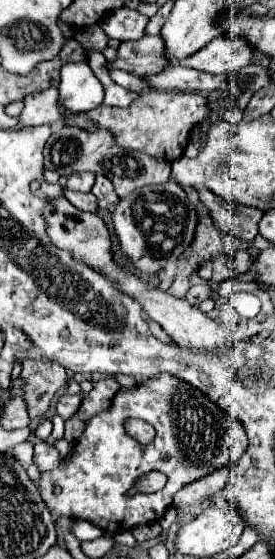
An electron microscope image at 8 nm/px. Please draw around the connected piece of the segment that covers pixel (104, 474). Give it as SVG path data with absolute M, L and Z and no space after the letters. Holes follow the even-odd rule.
M157 376L157 380L147 380L137 388L121 388L113 398L113 408L89 420L81 440L75 444L71 460L63 462L61 468L55 468L53 472L41 474L37 484L53 516L63 514L75 520L87 520L109 534L117 534L141 524L157 522L165 514L165 506L171 506L173 496L181 486L203 478L215 468L237 464L245 448L247 436L237 420L227 416L227 412L221 412L221 408L211 400L205 400L201 392L189 388L183 380ZM127 418L149 422L157 432L155 440L149 446L141 446L129 438L123 428ZM151 470L159 470L167 476L163 490L129 496L127 492L135 480ZM55 486L61 488L57 496L53 494Z

